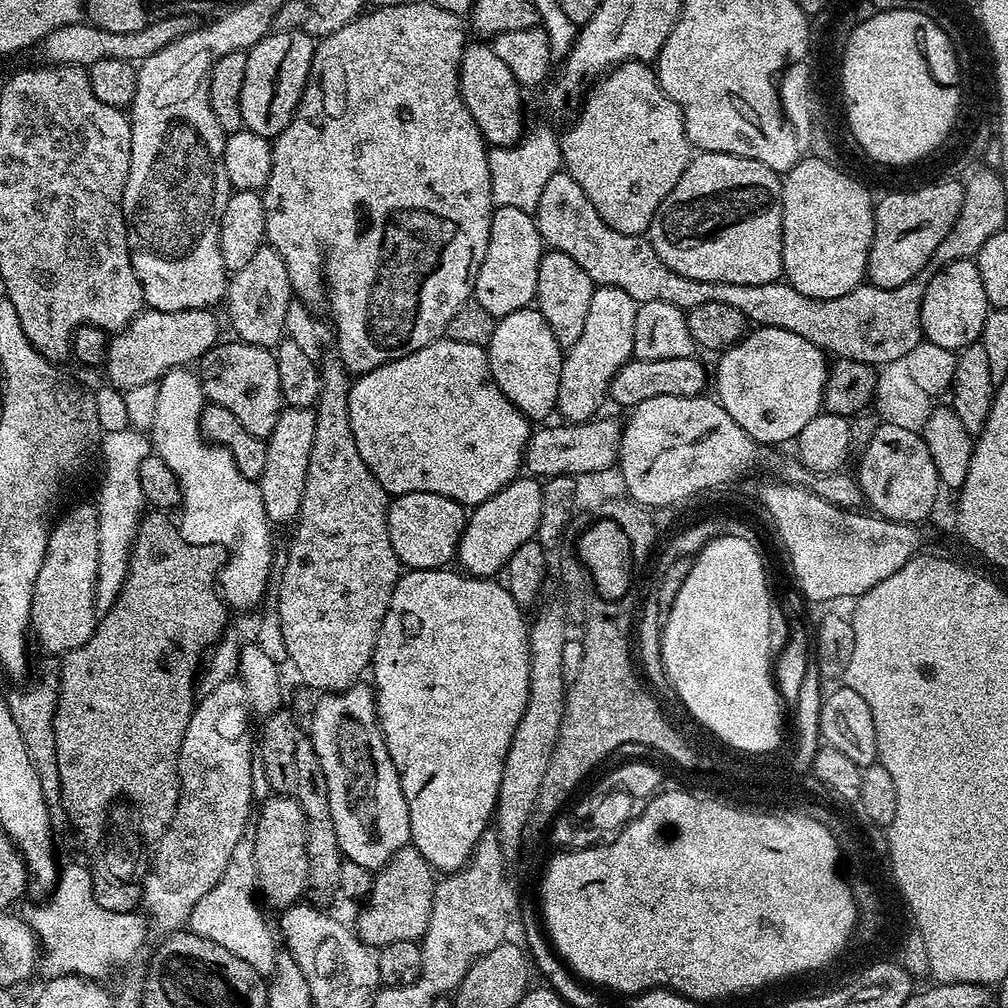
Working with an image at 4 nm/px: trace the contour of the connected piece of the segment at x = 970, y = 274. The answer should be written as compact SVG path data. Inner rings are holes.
M975 259L950 262L926 286L920 311L923 339L953 350L964 349L981 339L989 311L986 290L982 290L982 274L978 274Z

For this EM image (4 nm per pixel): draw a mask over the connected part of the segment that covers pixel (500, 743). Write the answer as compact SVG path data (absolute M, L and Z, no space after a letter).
M447 567L442 568L413 568L405 571L403 575L396 581L396 589L390 598L390 606L386 610L386 618L380 627L378 634L378 642L376 649L372 655L372 662L370 665L371 683L374 685L376 694L376 713L380 716L380 729L384 735L384 741L388 747L390 758L394 762L394 766L400 775L402 782L402 794L406 798L406 806L410 810L410 834L412 835L410 844L411 847L416 848L422 854L422 858L426 858L426 862L431 868L440 874L451 874L457 872L459 868L463 868L467 864L469 858L472 856L474 846L478 842L478 838L482 838L482 834L489 831L490 825L493 823L493 817L496 810L496 799L499 797L499 784L502 782L503 764L506 762L507 751L510 750L511 739L514 738L515 727L518 726L519 719L522 718L523 711L526 710L527 692L530 686L530 670L531 670L531 650L529 648L529 625L524 622L522 613L522 606L518 602L514 602L514 598L508 593L507 587L503 583L499 584L499 579L485 578L483 576L469 576L463 571L455 570L456 572L448 572Z

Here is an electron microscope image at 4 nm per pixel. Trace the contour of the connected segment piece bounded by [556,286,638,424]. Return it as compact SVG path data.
M614 286L593 287L582 338L578 338L578 342L574 342L574 346L564 352L562 382L558 382L556 406L559 415L564 415L561 417L567 423L583 424L599 413L596 411L603 406L604 400L606 404L614 374L618 374L626 361L633 359L637 307L636 301L630 298L630 294L626 294L626 290L618 290Z

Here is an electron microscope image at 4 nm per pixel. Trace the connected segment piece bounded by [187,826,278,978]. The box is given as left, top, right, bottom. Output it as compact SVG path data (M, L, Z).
M249 826L238 838L238 846L234 846L234 854L230 854L230 862L222 874L222 878L202 898L198 898L198 906L188 915L187 927L194 934L202 938L210 938L210 942L218 942L225 950L230 950L237 958L242 958L242 962L254 966L258 974L265 978L271 977L276 970L276 958L278 955L278 940L274 935L274 928L264 921L264 916L260 913L260 908L256 905L256 896L258 900L258 866L254 858L254 842L256 841L256 829Z

